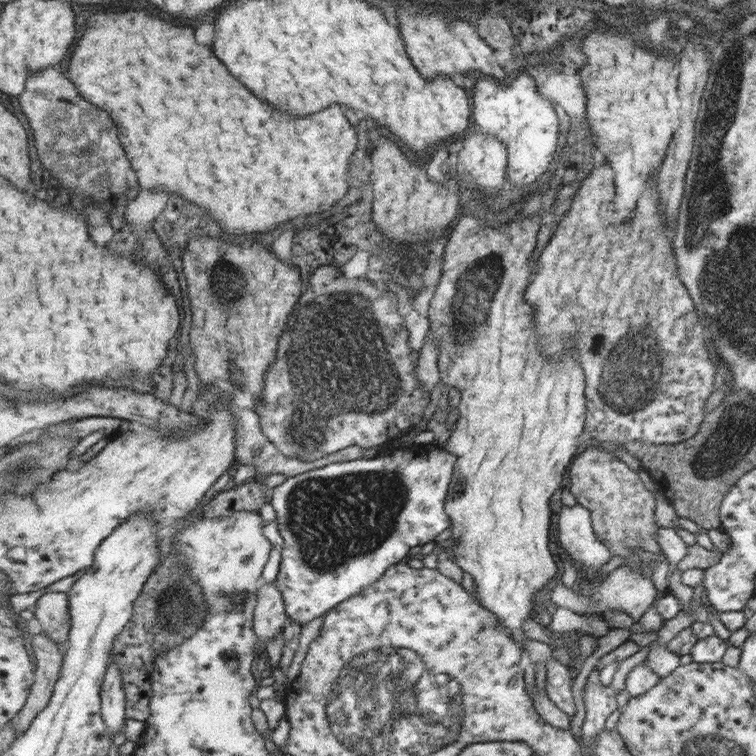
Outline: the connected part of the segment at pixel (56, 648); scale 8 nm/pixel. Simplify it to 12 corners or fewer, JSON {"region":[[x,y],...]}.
{"region":[[44,631],[31,644],[38,660],[37,684],[13,720],[24,735],[52,702],[62,679],[66,646]]}

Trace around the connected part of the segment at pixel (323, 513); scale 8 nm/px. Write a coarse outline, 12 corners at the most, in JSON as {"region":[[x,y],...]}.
{"region":[[412,443],[288,477],[288,623],[450,529],[456,455]]}

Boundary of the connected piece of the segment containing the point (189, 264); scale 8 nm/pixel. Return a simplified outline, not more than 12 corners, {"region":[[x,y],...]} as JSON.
{"region":[[262,244],[184,252],[201,382],[260,400],[302,294]]}

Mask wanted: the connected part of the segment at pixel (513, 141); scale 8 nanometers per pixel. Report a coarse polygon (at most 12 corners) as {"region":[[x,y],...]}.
{"region":[[528,72],[474,86],[476,128],[506,145],[527,187],[558,146],[558,116]]}

